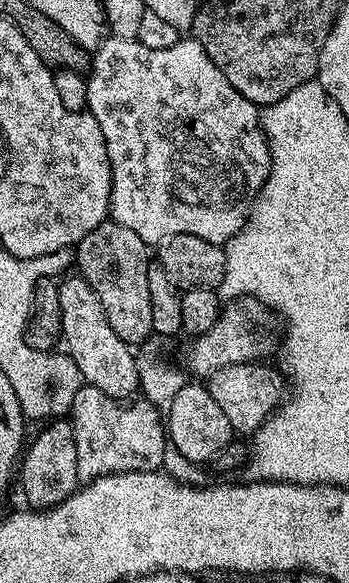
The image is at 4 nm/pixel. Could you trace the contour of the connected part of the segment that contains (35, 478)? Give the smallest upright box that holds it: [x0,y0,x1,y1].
[18,418,80,509]

